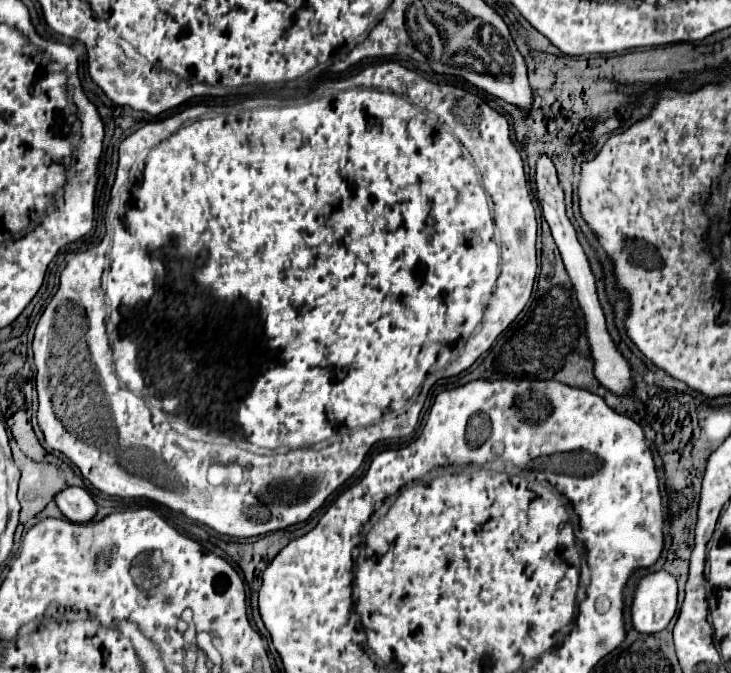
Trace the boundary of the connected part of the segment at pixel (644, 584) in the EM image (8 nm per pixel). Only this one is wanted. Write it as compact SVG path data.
M666 570L644 574L634 590L630 618L634 630L654 634L668 626L678 610L678 586Z

